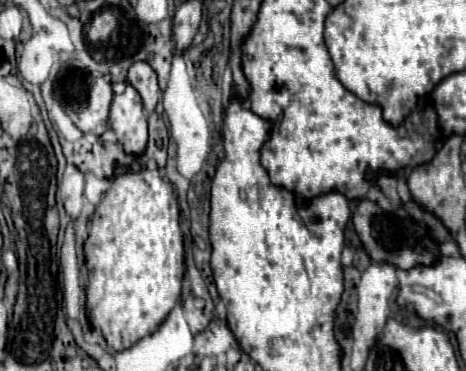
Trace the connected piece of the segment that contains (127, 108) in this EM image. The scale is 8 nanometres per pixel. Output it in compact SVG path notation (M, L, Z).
M130 84L122 94L114 94L110 106L110 128L116 132L126 154L142 154L148 140L146 112L140 94Z

